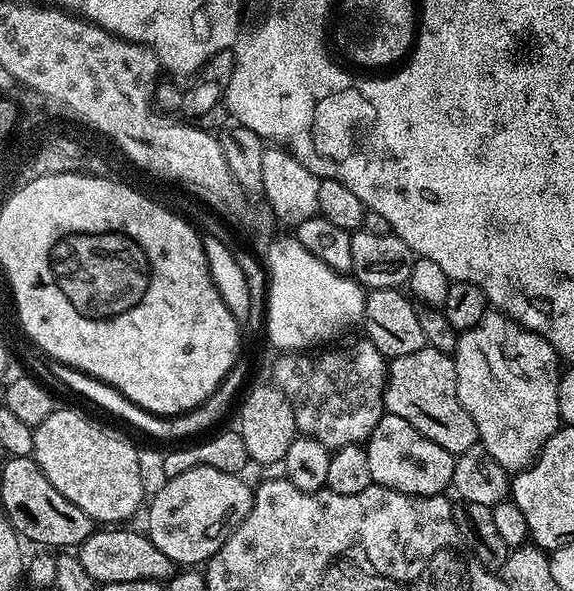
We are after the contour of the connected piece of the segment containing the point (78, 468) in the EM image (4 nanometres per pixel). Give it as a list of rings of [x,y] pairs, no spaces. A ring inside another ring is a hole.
[[[61,406],[54,407],[52,414],[33,429],[33,437],[32,457],[51,486],[55,486],[67,502],[75,502],[90,520],[101,526],[117,526],[129,522],[140,508],[142,511],[146,499],[145,480],[141,477],[137,448],[131,441],[112,436],[107,429],[92,424],[83,413]]]

